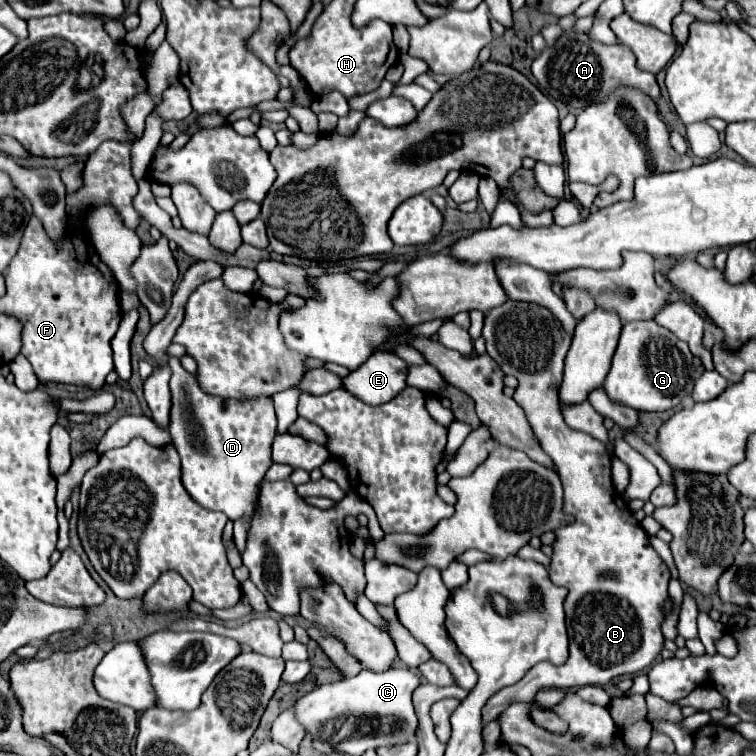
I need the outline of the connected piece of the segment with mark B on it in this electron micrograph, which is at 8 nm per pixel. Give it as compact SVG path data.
M507 300L505 304L489 310L485 314L483 338L487 340L487 354L501 366L505 374L511 374L519 380L515 390L515 402L525 410L533 432L537 434L543 450L553 458L563 488L565 488L565 504L563 512L573 516L571 524L565 524L555 530L553 542L553 556L549 566L551 582L557 586L569 588L569 596L565 600L565 616L567 616L567 632L569 632L569 660L563 666L553 666L549 662L535 664L517 684L501 688L495 692L483 712L483 724L495 720L509 704L513 702L531 702L535 692L541 688L579 688L587 684L607 684L615 676L635 674L633 670L641 672L643 668L651 666L657 654L663 650L665 636L661 632L661 624L665 620L663 602L667 600L667 584L671 580L669 566L659 558L659 554L649 544L649 534L643 526L633 518L631 510L623 502L621 494L613 488L611 482L611 460L605 446L595 440L593 436L573 430L565 424L559 400L557 400L557 384L561 384L563 376L563 362L567 350L571 346L571 336L561 328L559 320L543 306L529 304L529 302L513 302Z

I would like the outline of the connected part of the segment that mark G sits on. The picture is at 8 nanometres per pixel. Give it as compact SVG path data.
M639 320L623 326L603 388L615 402L623 402L635 410L659 412L679 406L681 400L691 394L693 374L693 354L689 352L689 346L683 340L677 340L667 328L661 328L655 320Z

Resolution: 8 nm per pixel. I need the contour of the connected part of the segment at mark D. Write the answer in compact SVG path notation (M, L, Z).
M177 358L169 360L169 366L173 370L171 376L171 394L173 394L173 408L171 408L171 440L179 450L181 456L181 482L189 496L201 504L207 510L219 510L225 512L227 518L237 520L241 516L253 516L257 506L257 490L261 480L265 478L265 472L273 464L271 460L271 444L277 434L277 416L273 410L271 398L257 398L249 402L241 400L223 400L217 396L205 394L197 378L187 374Z

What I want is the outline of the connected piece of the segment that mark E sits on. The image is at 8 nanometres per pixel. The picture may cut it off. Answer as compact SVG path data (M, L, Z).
M375 352L361 368L353 370L343 386L359 396L365 404L379 406L405 388L405 372L409 364L391 352Z

